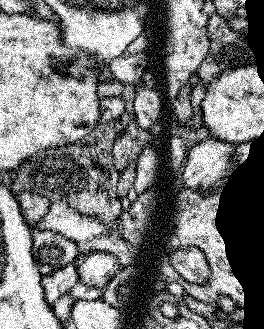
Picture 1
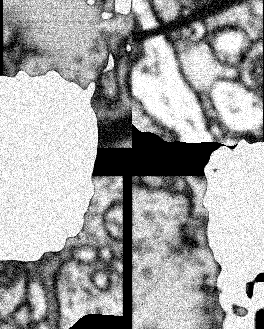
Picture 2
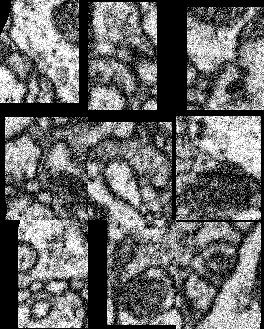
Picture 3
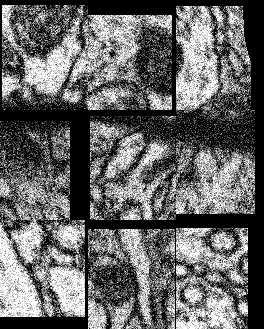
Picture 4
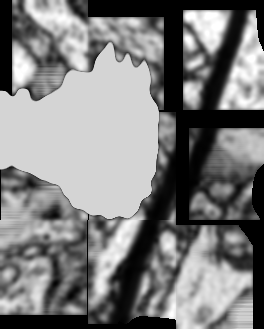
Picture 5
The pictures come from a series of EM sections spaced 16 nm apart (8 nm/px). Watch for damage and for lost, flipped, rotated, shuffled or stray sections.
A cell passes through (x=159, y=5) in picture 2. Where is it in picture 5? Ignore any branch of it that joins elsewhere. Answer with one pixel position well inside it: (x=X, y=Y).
(x=218, y=192)

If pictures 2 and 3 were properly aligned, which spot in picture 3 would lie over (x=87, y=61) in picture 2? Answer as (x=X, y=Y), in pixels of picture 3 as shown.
(x=68, y=79)

